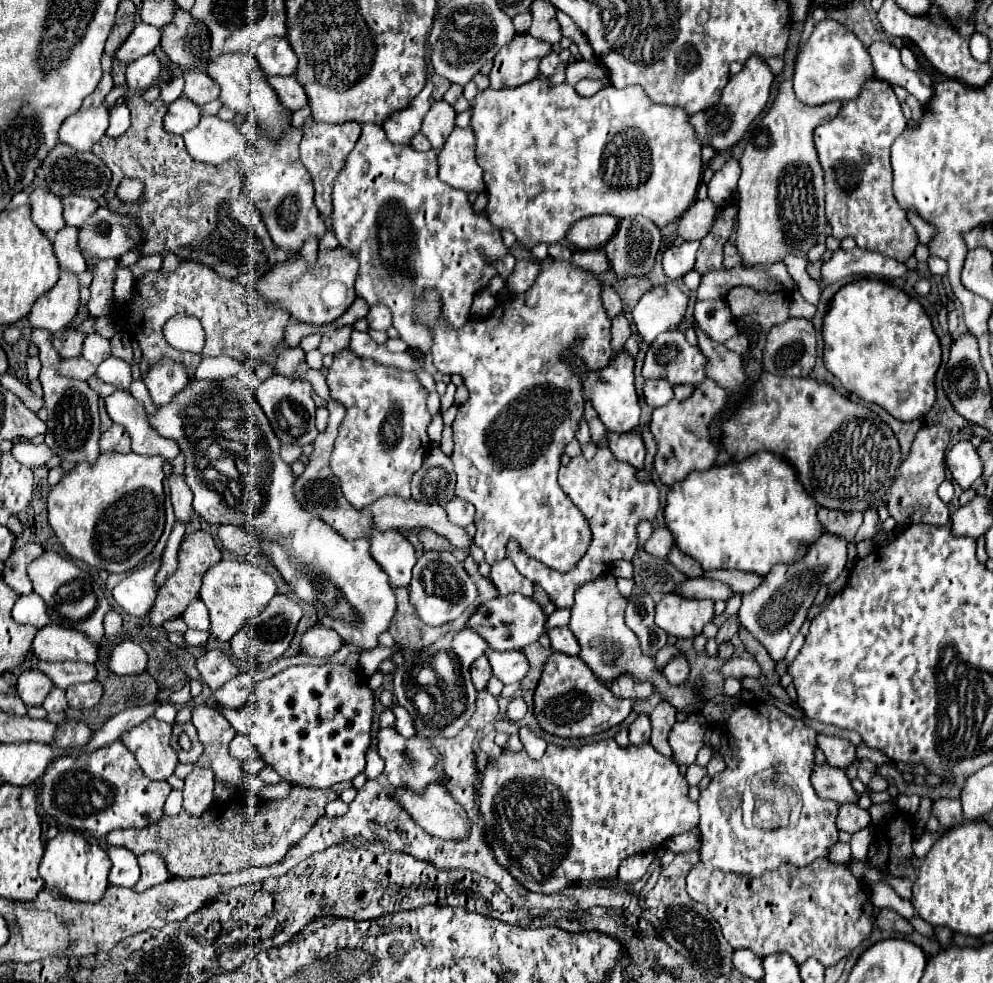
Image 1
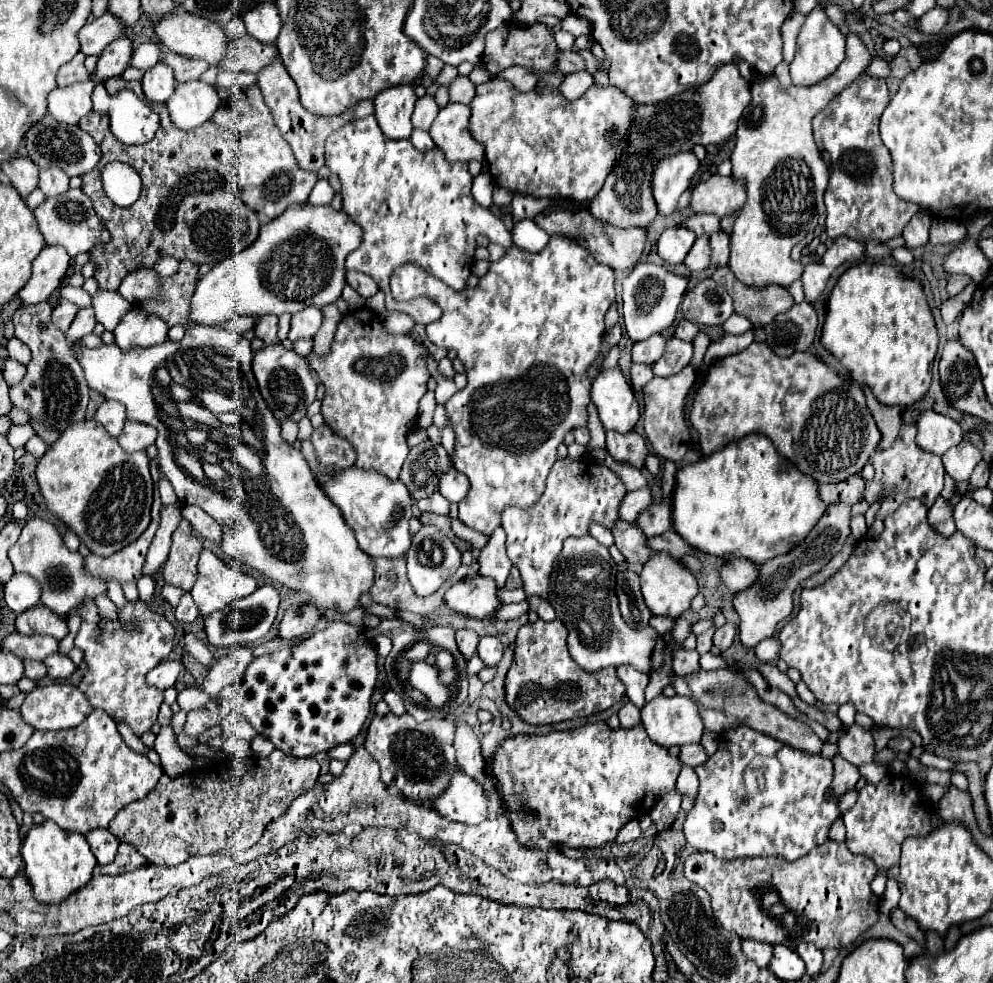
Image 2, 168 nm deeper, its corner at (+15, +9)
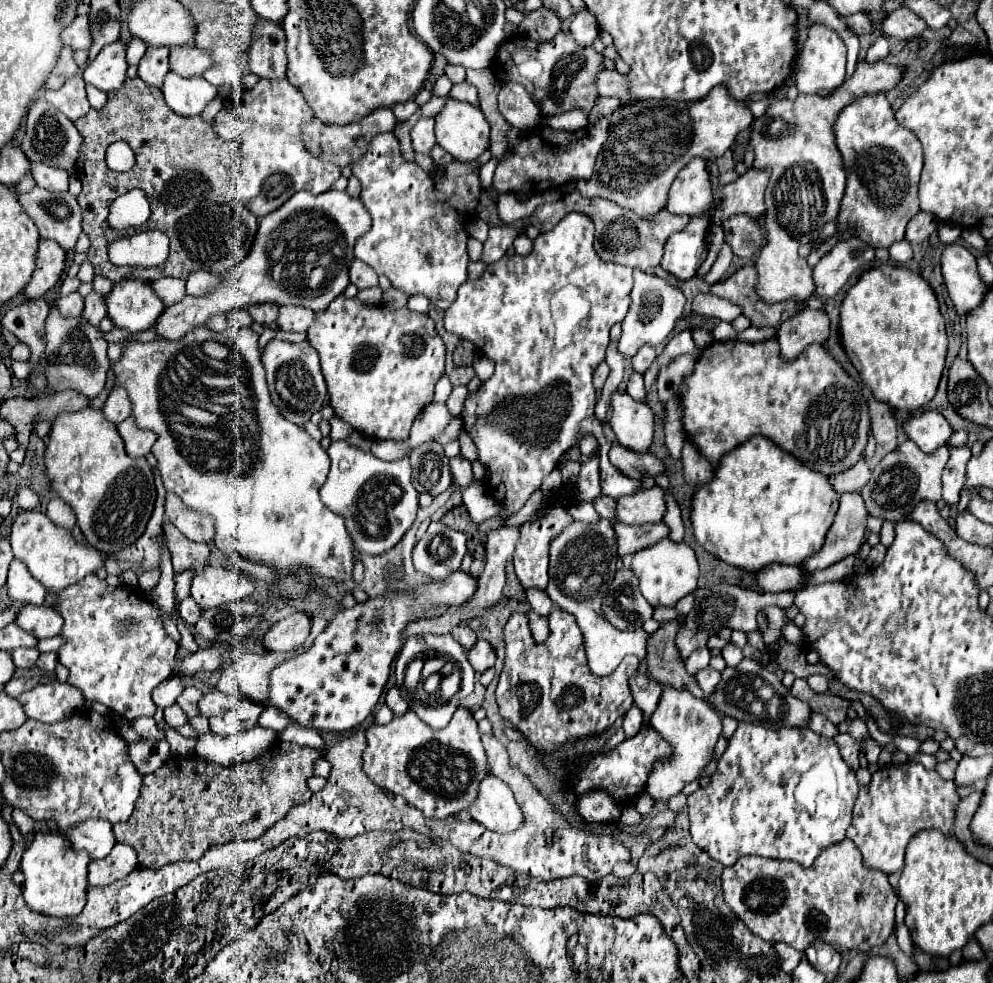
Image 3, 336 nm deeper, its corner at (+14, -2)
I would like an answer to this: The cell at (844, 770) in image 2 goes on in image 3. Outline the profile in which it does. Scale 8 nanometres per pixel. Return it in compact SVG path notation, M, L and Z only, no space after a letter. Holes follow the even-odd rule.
M838 734L834 738L834 742L838 744L838 750L842 754L842 760L856 772L858 770L858 758L860 758L860 752L858 752L856 742L848 734Z

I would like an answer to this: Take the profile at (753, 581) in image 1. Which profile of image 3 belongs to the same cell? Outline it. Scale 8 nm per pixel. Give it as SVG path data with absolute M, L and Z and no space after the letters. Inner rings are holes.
M616 522L614 532L616 532L618 556L624 558L624 556L634 556L636 552L668 538L670 528L662 522L654 524L654 526L642 526L642 528L634 528L634 526L626 526L622 522Z

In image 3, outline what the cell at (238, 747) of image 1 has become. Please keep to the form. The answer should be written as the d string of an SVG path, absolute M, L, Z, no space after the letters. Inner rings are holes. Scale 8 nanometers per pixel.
M250 700L238 702L238 706L230 712L226 712L222 718L210 718L210 730L214 734L218 732L220 736L228 734L238 734L244 728L254 728L258 726L258 718L262 714L262 706Z

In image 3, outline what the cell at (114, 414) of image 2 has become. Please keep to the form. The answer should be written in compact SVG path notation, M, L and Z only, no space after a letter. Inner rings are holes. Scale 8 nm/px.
M114 388L112 394L108 396L102 412L104 412L106 420L110 424L114 424L114 426L118 426L120 422L124 422L130 416L130 400L126 398L126 392Z

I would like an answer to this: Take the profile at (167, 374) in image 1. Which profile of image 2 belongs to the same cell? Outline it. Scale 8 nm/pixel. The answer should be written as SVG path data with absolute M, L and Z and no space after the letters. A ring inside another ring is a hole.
M133 303L131 309L121 317L119 325L115 327L115 343L121 349L129 349L133 345L153 347L167 339L167 323L157 317L149 315L139 303Z

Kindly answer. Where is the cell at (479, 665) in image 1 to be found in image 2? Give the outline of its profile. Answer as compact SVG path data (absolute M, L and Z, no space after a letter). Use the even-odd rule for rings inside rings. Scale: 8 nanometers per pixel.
M471 629L457 631L457 645L459 645L459 651L465 655L465 659L471 659L471 655L475 655L477 643L479 643L479 637L475 631Z

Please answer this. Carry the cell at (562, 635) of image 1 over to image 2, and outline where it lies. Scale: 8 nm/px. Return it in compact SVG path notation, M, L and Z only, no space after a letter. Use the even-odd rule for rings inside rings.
M527 597L529 609L535 611L543 621L553 621L555 619L555 609L551 607L551 603L547 599L537 599L537 597Z

